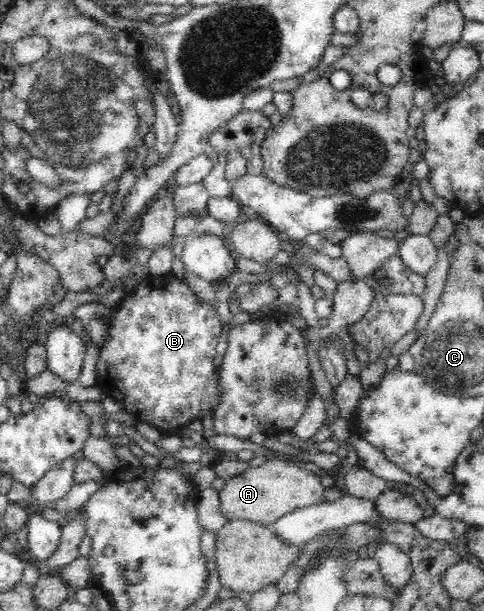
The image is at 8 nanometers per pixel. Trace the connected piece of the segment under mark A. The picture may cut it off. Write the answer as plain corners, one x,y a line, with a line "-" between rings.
278,458
266,460
258,467
250,466
226,480
219,495
220,510
226,518
252,520
264,526
269,526
291,511
325,502
325,488
318,474

